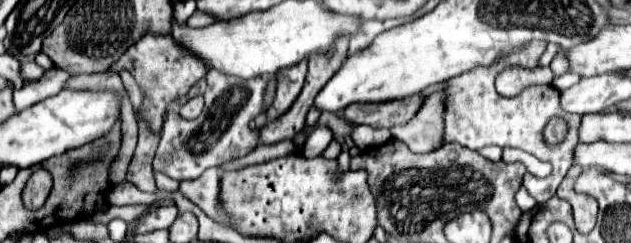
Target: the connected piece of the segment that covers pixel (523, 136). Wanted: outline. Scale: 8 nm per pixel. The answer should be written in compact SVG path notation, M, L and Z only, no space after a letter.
M531 41L529 45L525 45L525 49L517 49L517 53L509 53L509 57L499 57L497 63L489 65L489 67L477 67L471 69L469 73L461 73L457 77L451 77L449 81L445 81L445 99L443 99L443 139L441 145L445 143L459 143L463 147L469 149L481 149L481 147L489 147L489 145L497 145L497 147L515 147L515 149L523 149L531 155L535 155L539 161L547 161L551 163L553 171L551 175L547 175L545 179L539 179L531 173L525 175L523 179L523 187L529 191L529 195L537 201L537 203L545 203L549 201L557 187L561 185L565 173L571 167L571 155L573 147L577 145L577 125L581 115L567 115L567 133L565 139L559 145L547 145L545 137L543 137L543 129L549 123L551 117L559 117L563 113L563 109L559 109L559 91L551 85L539 85L539 87L529 87L525 89L521 95L509 99L509 97L501 96L495 89L495 80L497 75L511 65L521 65L527 69L537 67L539 57L545 51L545 41Z

